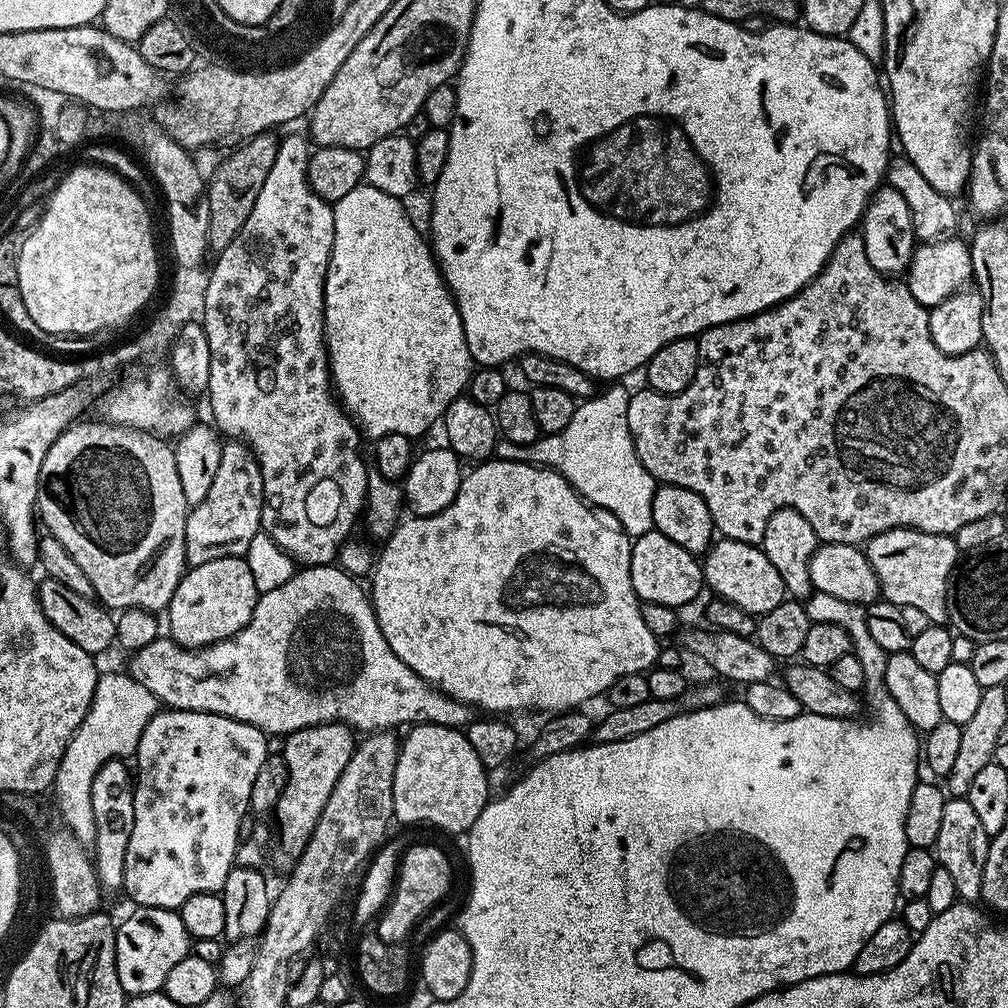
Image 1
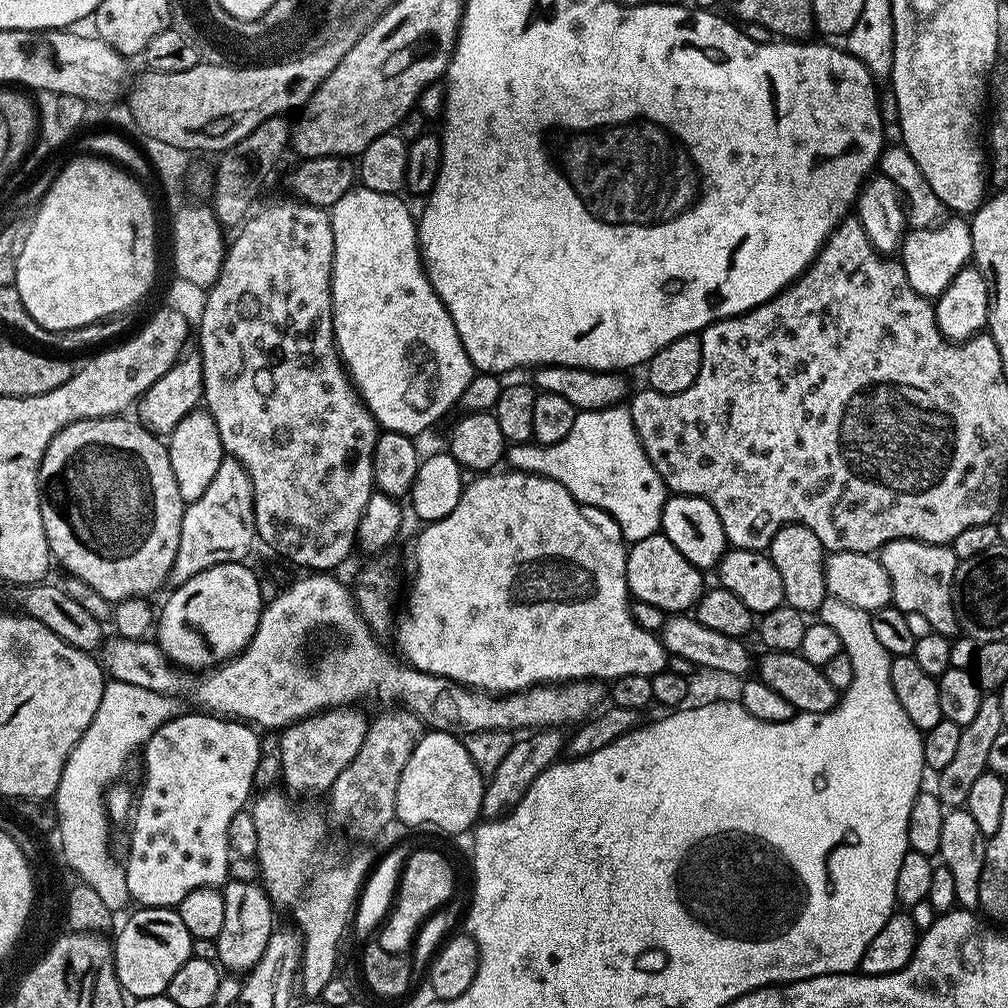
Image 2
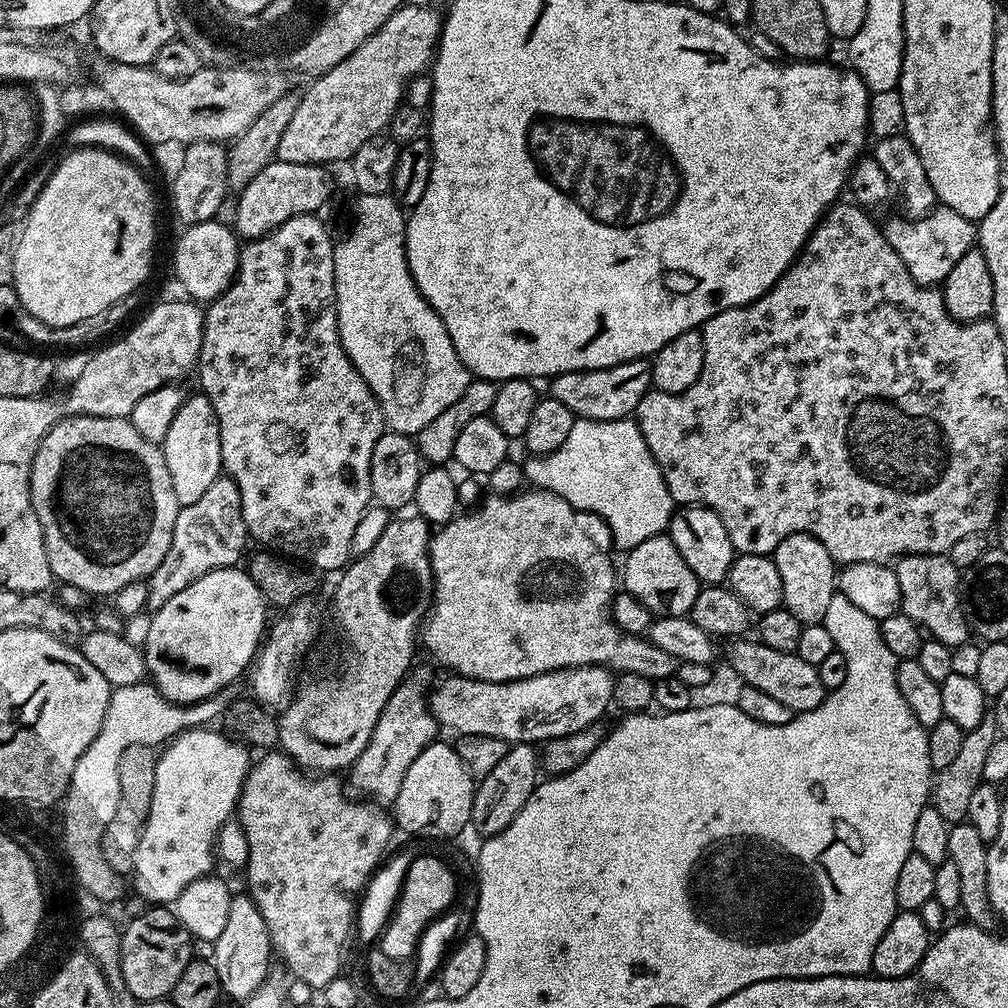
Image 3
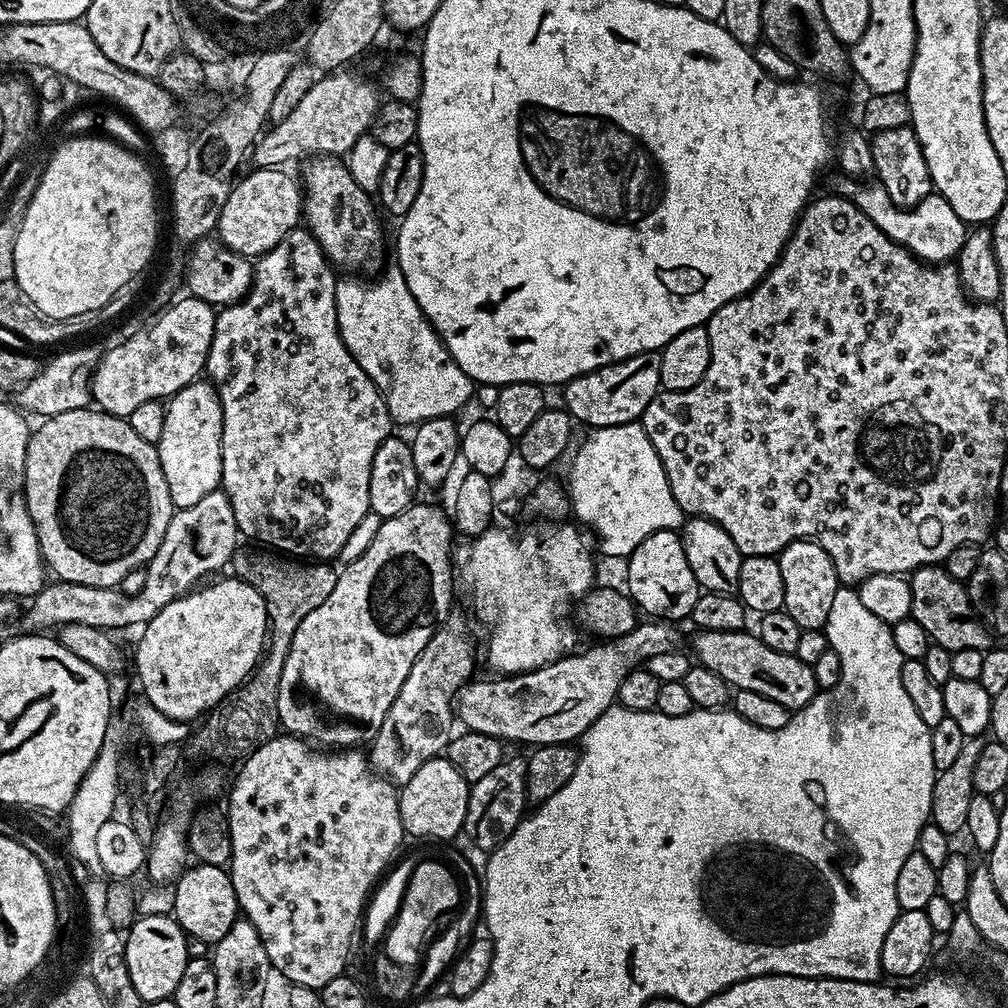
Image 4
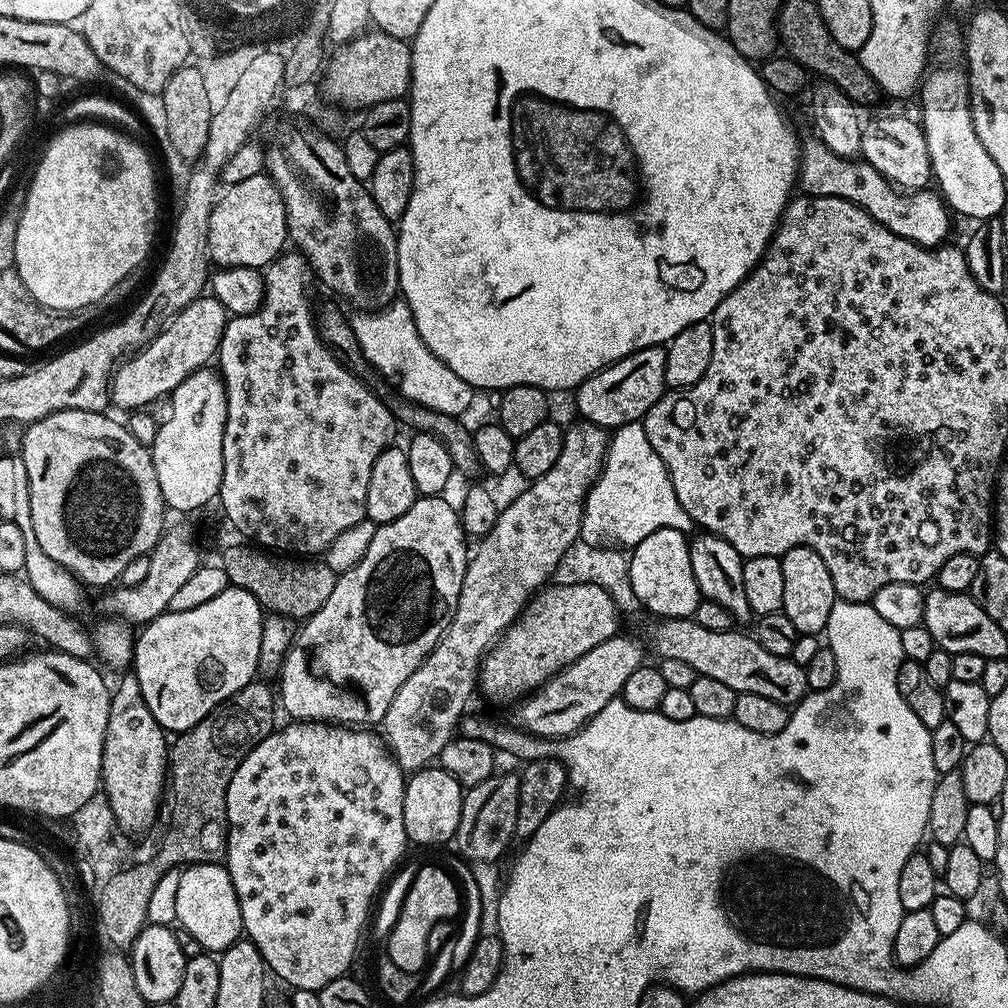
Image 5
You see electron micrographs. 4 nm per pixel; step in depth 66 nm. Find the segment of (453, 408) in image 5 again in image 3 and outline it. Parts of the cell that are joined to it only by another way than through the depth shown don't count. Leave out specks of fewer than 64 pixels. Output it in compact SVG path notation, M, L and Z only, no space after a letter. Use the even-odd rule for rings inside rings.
M391 194L357 195L355 199L356 205L352 208L352 229L341 240L339 237L334 244L336 321L340 331L340 341L350 362L356 367L358 374L362 374L362 378L366 378L366 386L370 386L374 398L380 404L385 425L393 432L415 437L416 433L422 431L426 426L430 426L430 422L434 422L434 418L438 418L438 414L442 414L442 410L446 410L446 406L454 406L454 402L458 402L458 398L462 398L470 379L470 373L468 367L462 362L462 358L458 358L458 350L454 350L454 342L450 342L450 334L446 330L442 318L438 318L438 314L430 306L430 302L426 302L426 298L418 290L418 286L410 274L410 266L406 258L406 238L404 237L405 209L396 203L396 197Z

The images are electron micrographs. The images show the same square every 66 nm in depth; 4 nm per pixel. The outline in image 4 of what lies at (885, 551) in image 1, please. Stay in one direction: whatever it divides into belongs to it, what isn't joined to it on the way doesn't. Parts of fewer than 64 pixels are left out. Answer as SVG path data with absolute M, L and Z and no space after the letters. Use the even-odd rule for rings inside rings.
M940 564L917 568L910 576L911 619L926 630L931 643L942 646L954 653L958 650L978 650L984 652L993 647L994 636L983 620L973 615L972 603L967 587L961 581L950 578L950 574Z

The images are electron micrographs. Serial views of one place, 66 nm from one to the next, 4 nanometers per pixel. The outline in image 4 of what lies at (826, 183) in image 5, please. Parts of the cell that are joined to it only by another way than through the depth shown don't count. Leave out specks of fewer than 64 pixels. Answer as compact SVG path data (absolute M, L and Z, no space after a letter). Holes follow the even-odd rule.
M836 174L832 180L831 191L837 196L845 197L862 210L894 243L900 244L907 252L911 252L917 260L924 261L929 266L935 266L951 261L959 254L966 235L966 225L958 214L954 214L950 202L938 194L922 198L912 208L899 208L890 202L890 194L878 182L861 182L850 176Z

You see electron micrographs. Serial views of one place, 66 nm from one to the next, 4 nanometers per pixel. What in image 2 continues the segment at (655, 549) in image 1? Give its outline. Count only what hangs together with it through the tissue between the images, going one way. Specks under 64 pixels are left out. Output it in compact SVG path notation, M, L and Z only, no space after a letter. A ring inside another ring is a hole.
M662 534L637 540L628 548L626 578L629 593L636 600L658 606L658 610L666 614L684 614L695 605L706 588L706 583L700 576L703 576L701 569L686 562L686 558L678 554L674 542Z

